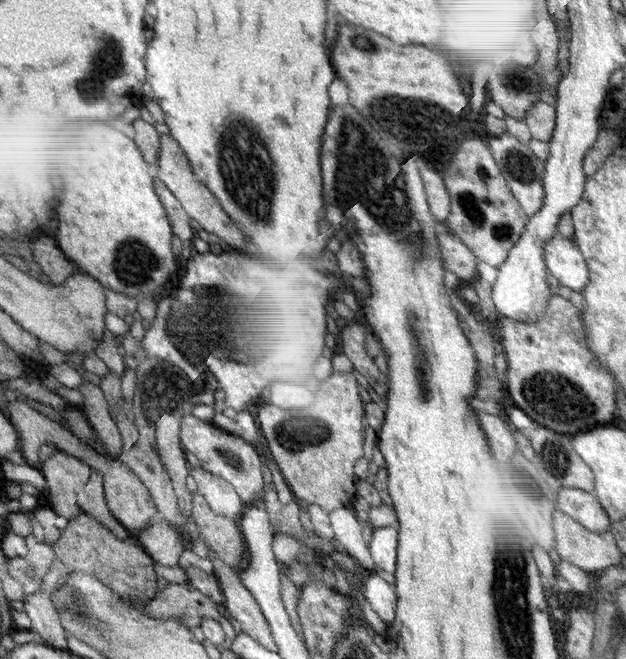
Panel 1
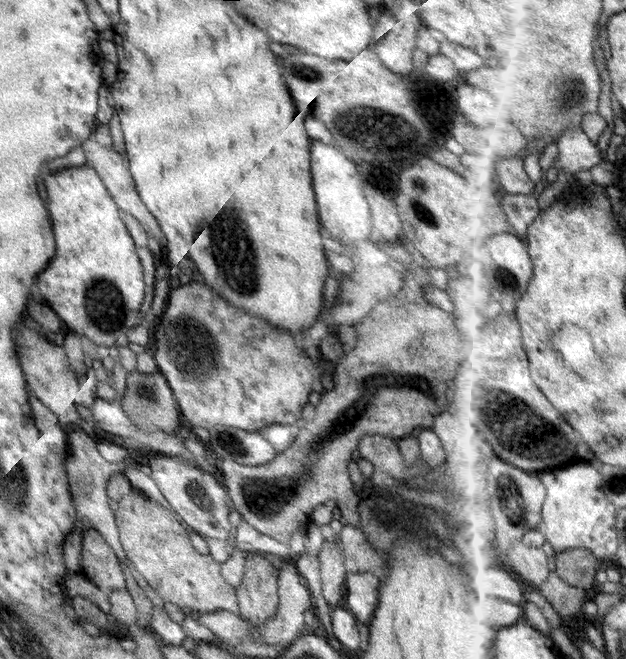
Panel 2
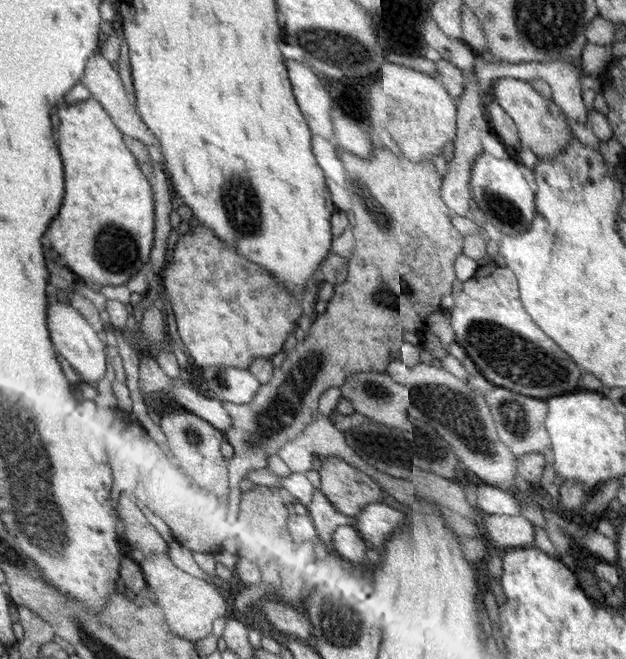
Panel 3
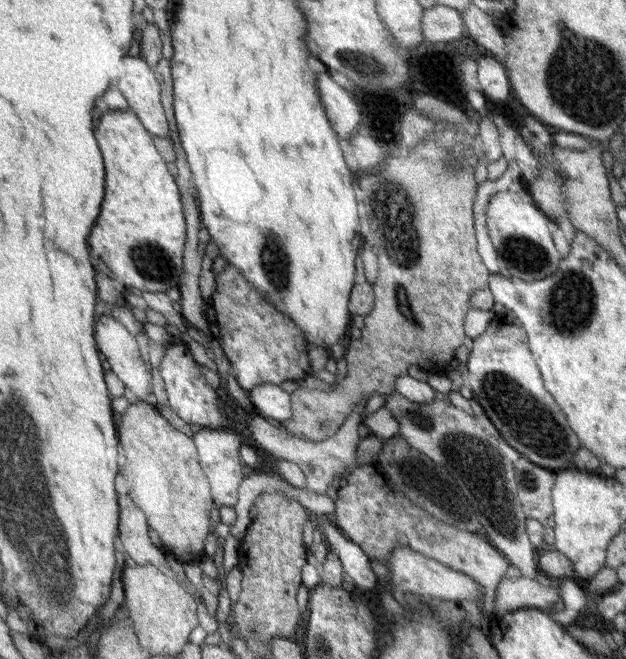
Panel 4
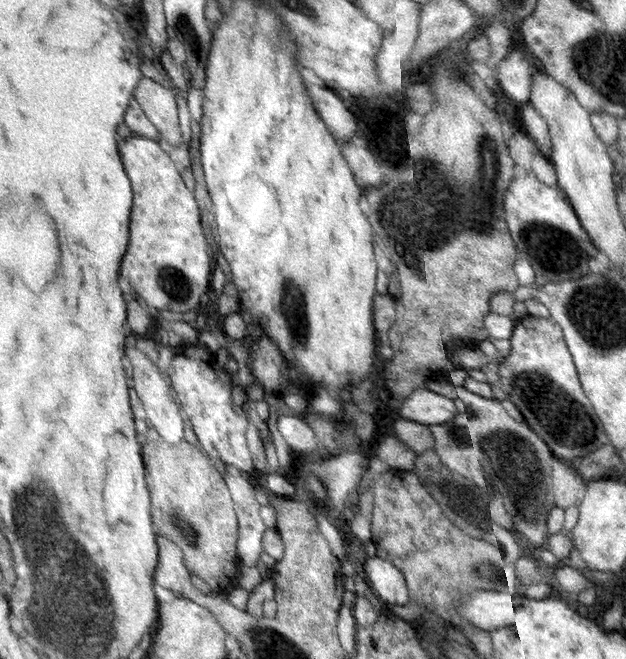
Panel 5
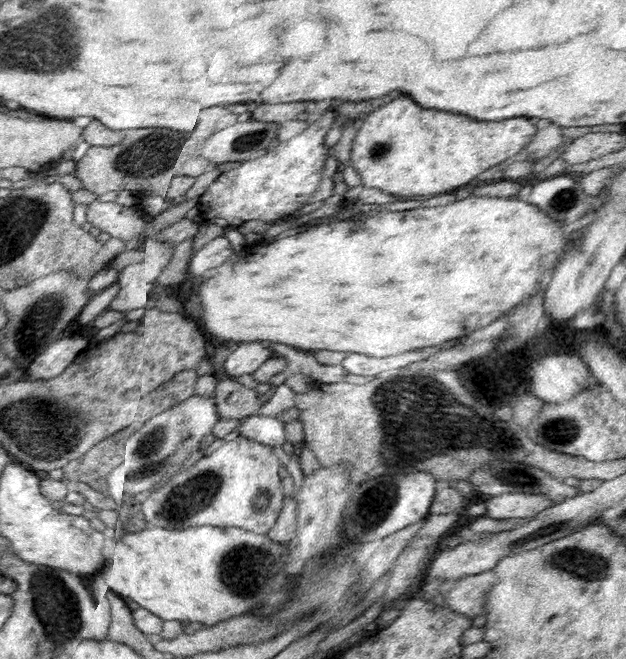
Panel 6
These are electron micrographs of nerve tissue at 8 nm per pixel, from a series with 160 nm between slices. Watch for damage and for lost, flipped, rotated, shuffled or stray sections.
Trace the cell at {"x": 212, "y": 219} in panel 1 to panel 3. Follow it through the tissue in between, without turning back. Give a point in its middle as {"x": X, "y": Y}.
{"x": 104, "y": 84}

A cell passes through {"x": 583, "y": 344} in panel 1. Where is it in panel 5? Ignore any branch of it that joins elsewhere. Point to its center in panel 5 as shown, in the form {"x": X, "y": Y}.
{"x": 541, "y": 367}

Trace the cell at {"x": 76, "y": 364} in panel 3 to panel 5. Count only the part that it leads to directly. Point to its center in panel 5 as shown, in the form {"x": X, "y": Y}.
{"x": 163, "y": 415}

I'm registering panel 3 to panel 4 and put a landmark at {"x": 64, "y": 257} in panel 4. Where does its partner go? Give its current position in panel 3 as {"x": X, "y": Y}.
{"x": 30, "y": 265}

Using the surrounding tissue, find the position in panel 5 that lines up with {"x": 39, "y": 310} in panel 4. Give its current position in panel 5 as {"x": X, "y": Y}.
{"x": 63, "y": 330}

